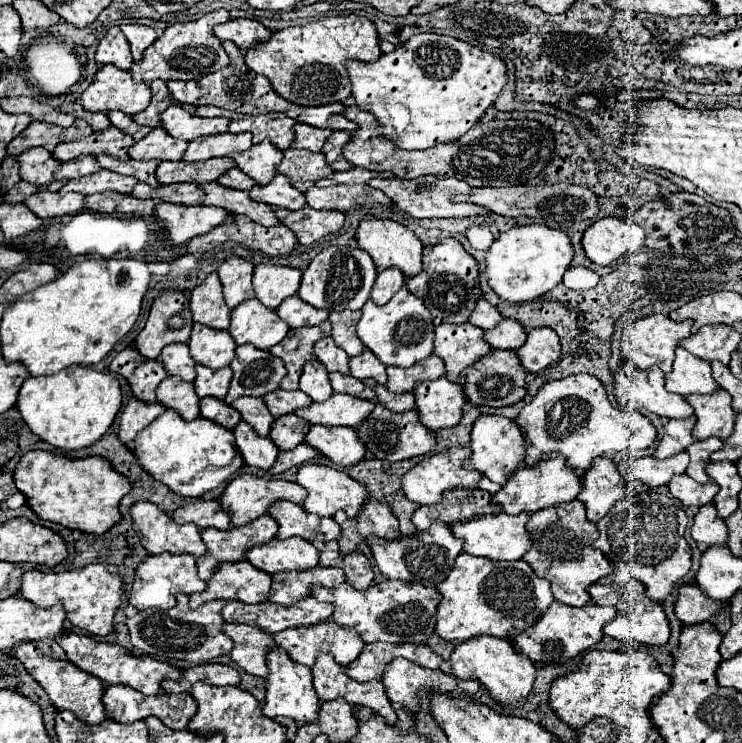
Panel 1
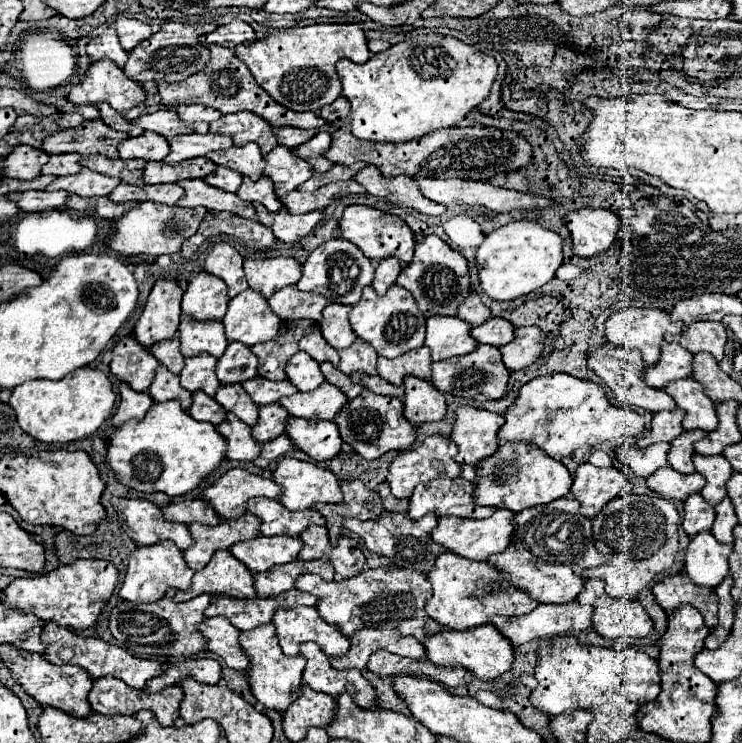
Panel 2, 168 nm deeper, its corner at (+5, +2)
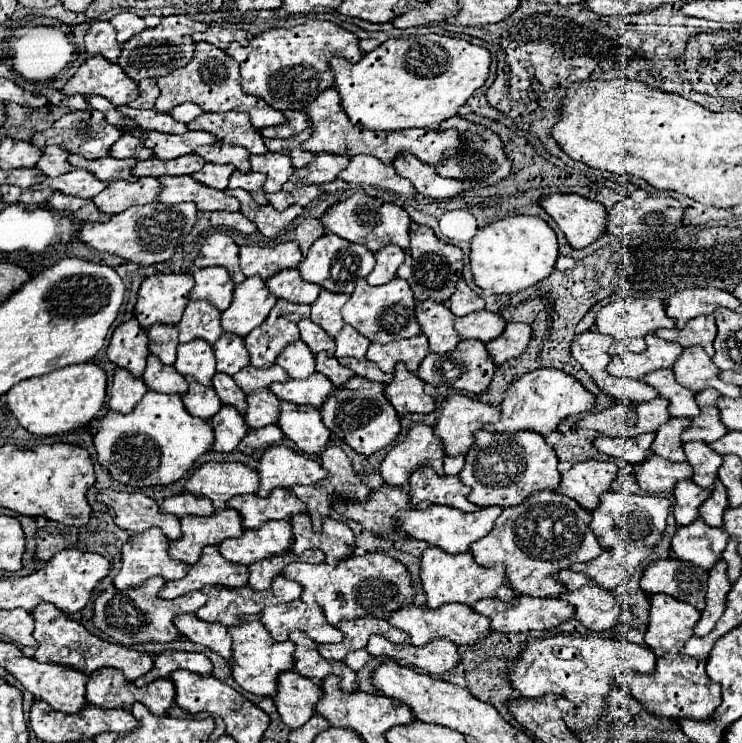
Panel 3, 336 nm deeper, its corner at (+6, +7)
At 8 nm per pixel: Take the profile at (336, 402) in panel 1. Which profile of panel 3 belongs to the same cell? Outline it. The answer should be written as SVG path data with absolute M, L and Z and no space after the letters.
M311 374L305 380L287 380L287 382L275 382L271 386L271 392L283 400L283 402L295 402L295 404L309 404L315 408L321 408L327 396L333 392L333 384L323 374Z

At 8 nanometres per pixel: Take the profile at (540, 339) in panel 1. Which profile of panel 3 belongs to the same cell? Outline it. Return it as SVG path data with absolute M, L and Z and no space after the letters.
M507 324L505 332L487 344L489 354L493 356L495 364L505 364L521 356L531 340L531 326L529 324Z

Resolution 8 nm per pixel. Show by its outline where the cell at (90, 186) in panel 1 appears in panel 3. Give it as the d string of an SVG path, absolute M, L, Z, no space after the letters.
M71 170L63 176L47 178L43 186L59 190L63 194L73 194L79 198L95 198L107 186L107 182L93 178L93 174L87 174L87 170Z

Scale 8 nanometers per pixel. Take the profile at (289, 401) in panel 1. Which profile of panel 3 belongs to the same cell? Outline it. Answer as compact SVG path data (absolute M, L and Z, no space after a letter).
M247 366L241 372L237 372L233 376L235 384L243 390L243 392L257 392L257 390L267 390L273 382L285 382L287 374L281 366L271 366L271 368L253 368Z

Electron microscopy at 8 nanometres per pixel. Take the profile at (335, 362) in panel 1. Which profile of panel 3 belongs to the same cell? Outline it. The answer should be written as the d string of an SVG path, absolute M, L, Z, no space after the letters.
M307 318L307 320L301 320L297 326L299 326L299 332L301 332L301 340L309 346L309 350L313 354L319 354L323 350L329 356L335 354L335 340L323 328L319 328L319 324L315 324Z

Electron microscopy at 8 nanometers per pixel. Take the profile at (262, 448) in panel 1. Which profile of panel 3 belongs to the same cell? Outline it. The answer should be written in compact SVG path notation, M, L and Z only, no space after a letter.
M221 406L215 418L211 418L211 426L215 426L215 450L217 452L237 450L239 442L249 432L243 416L233 406Z

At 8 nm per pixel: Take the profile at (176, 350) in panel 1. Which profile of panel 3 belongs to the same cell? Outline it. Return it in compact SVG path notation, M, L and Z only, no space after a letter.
M153 324L149 328L149 350L163 362L173 364L177 356L177 326Z

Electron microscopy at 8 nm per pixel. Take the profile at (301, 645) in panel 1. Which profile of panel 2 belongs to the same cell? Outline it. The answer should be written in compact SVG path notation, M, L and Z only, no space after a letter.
M290 607L278 609L272 617L276 625L276 635L284 655L298 655L300 643L314 641L328 657L346 655L350 649L348 637L344 637L336 627L330 627L316 611L316 607Z

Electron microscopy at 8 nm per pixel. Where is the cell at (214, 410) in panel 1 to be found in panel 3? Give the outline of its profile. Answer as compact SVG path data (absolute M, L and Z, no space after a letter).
M189 380L189 392L183 396L183 402L191 416L203 420L213 418L213 414L217 414L221 408L221 400L217 398L215 390L211 386L201 386L195 380Z

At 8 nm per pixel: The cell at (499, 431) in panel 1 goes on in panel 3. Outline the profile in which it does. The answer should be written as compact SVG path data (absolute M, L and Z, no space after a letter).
M453 394L443 400L443 410L435 426L435 434L445 444L447 456L465 456L475 442L475 432L485 424L499 422L499 410L491 404Z

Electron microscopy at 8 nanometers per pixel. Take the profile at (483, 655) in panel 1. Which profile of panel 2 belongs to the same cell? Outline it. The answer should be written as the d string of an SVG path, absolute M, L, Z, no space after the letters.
M478 625L466 631L440 631L436 635L428 635L422 639L422 645L426 649L426 659L430 659L436 665L462 665L464 669L472 671L484 681L492 681L500 677L504 671L508 671L514 663L514 649L506 637L494 627L494 625Z

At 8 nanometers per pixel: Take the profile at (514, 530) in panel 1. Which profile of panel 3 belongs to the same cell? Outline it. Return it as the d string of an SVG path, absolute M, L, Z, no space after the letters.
M429 506L427 510L399 512L395 520L397 520L397 526L401 526L401 530L407 532L409 536L429 542L431 546L439 546L441 550L445 550L449 554L457 554L457 552L469 552L469 546L473 542L487 536L495 524L495 518L501 512L503 512L503 508L499 508L499 506L487 506L473 514L465 514L451 506Z

